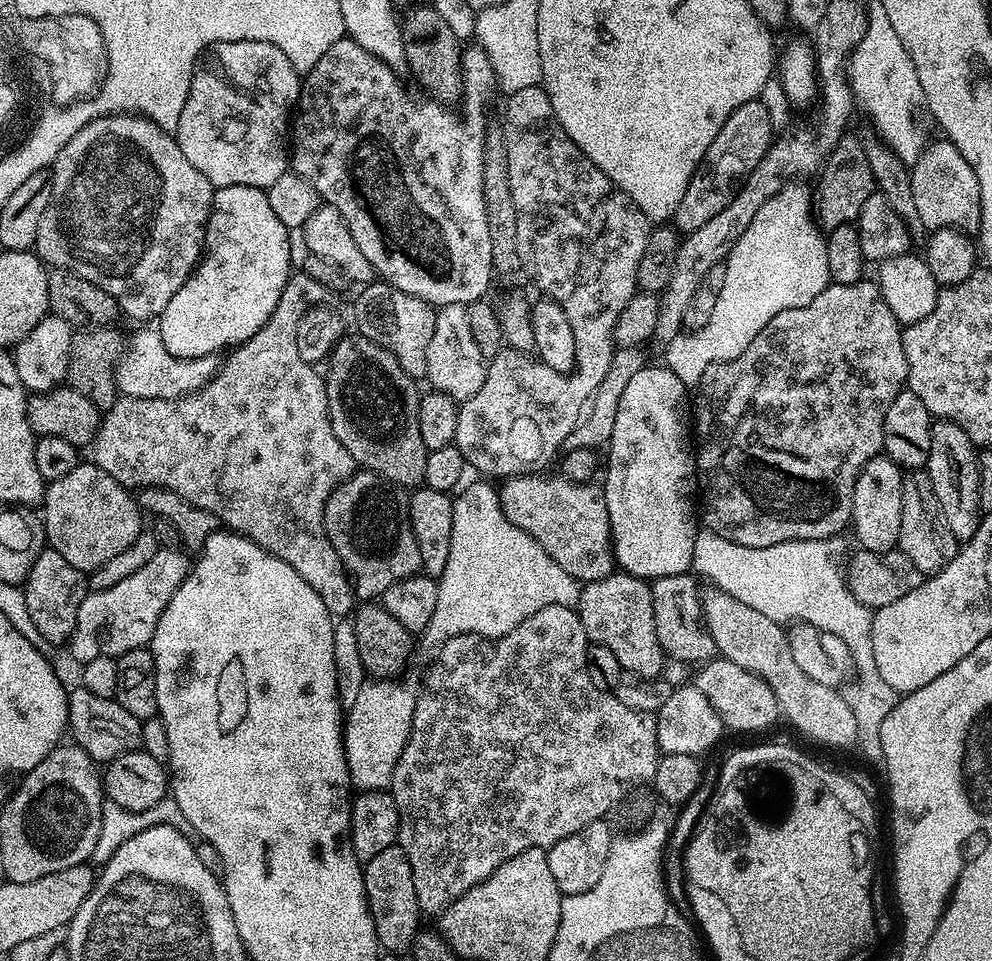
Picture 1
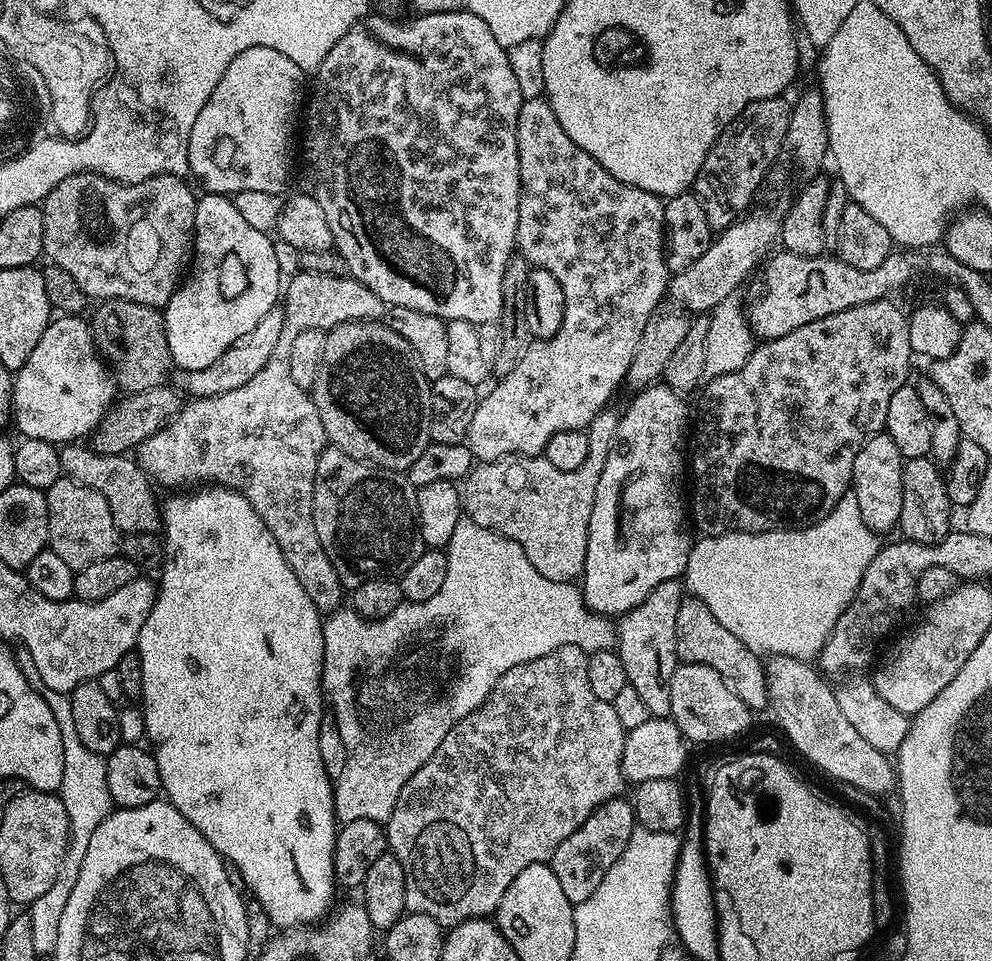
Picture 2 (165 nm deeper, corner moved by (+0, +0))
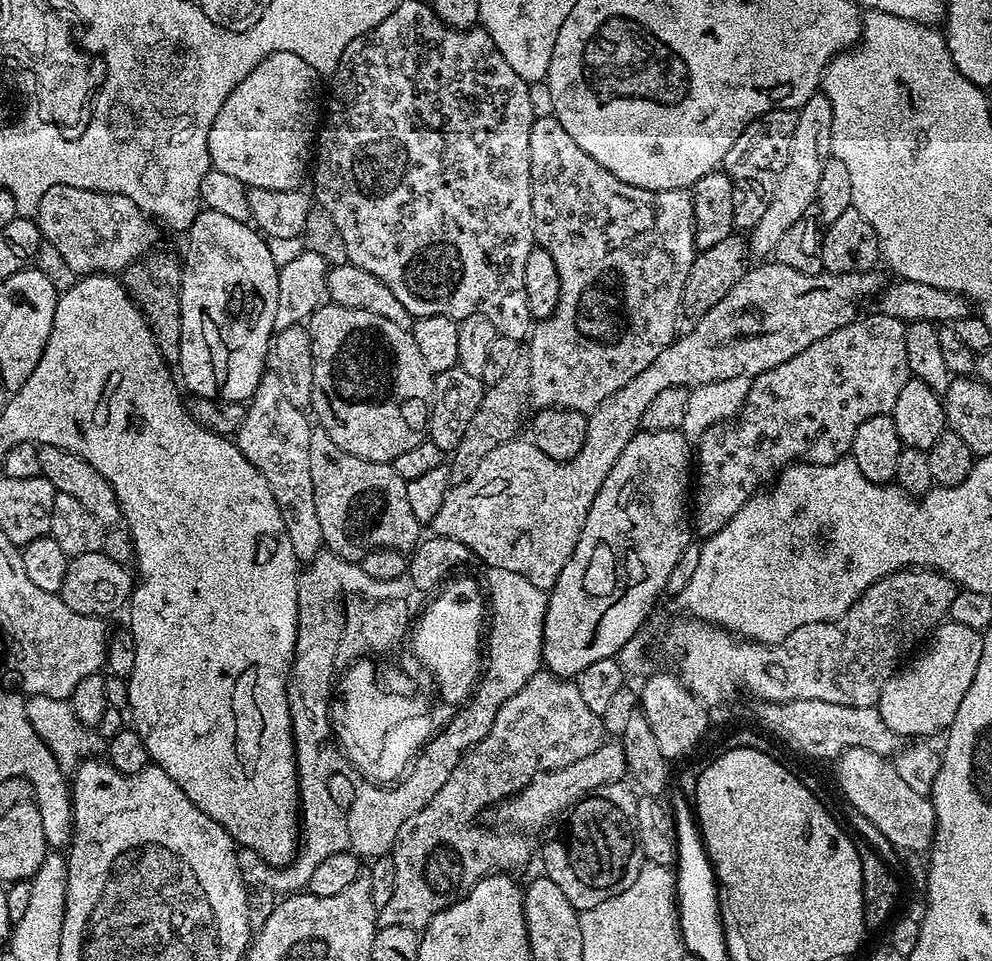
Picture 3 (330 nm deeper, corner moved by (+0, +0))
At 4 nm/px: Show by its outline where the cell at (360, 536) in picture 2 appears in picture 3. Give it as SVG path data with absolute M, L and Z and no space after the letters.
M319 426L313 427L310 434L310 478L314 486L314 510L318 514L318 526L322 526L324 548L338 558L359 562L365 554L377 550L408 554L421 539L422 525L418 518L414 518L414 510L410 510L410 502L406 499L408 481L394 474L391 463L375 464L346 454Z

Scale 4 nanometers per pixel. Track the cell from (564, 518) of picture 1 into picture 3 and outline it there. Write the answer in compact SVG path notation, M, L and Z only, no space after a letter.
M760 262L757 263L760 264L757 266L757 268L752 268L749 267L747 271L745 271L744 277L739 280L736 285L732 287L730 290L730 294L726 294L726 298L722 298L722 302L718 302L718 306L714 306L711 310L709 310L704 317L701 318L701 320L695 321L691 325L692 328L689 330L688 333L685 334L680 334L677 335L676 339L672 341L672 343L666 345L664 349L662 350L662 354L658 354L658 358L654 358L654 362L650 362L650 366L646 366L646 370L642 370L642 374L638 374L631 380L630 382L626 382L626 386L622 386L621 388L618 389L614 394L610 394L605 400L602 401L602 403L599 404L597 408L593 408L590 415L588 416L588 425L586 426L586 440L582 442L582 448L578 450L578 454L569 460L555 460L554 458L550 458L546 454L542 454L542 450L538 450L538 446L534 446L531 442L531 439L524 438L524 440L520 440L521 438L513 438L511 440L507 440L504 444L500 444L495 448L494 450L490 450L489 452L483 453L479 457L480 460L476 464L476 469L473 470L472 473L469 474L468 477L465 478L464 481L461 482L461 484L456 484L453 483L451 487L449 487L448 493L446 494L446 498L442 502L442 506L438 506L438 514L434 514L434 518L432 519L432 523L430 525L431 531L435 533L437 536L445 536L446 538L454 538L458 542L462 542L467 546L467 548L472 551L473 557L478 561L480 560L485 560L487 563L487 567L489 569L491 568L501 568L502 570L510 570L514 571L515 574L520 574L522 577L526 578L527 581L532 582L534 586L538 588L543 588L545 590L550 590L554 586L554 582L558 578L558 574L562 572L562 566L566 564L568 559L570 558L570 554L574 552L574 546L578 544L578 538L582 534L582 530L584 529L584 523L586 522L586 514L590 514L590 506L594 502L594 498L598 494L598 490L602 486L602 482L606 482L606 474L610 474L610 470L614 466L614 462L618 462L618 458L622 454L622 450L626 450L626 446L631 442L632 437L636 435L638 429L640 428L640 419L642 418L642 414L646 410L646 406L650 406L650 402L652 399L654 399L655 396L658 394L662 394L662 390L666 390L667 388L687 388L689 390L693 388L697 388L700 384L709 384L710 382L722 382L726 378L738 378L739 376L747 376L749 378L755 378L760 376L762 373L764 373L766 370L770 370L774 366L778 366L782 362L786 362L790 358L794 358L794 354L802 354L802 350L806 350L806 346L810 346L814 342L818 342L822 338L826 338L826 334L834 334L834 330L838 330L842 326L846 326L847 324L851 324L853 320L857 319L858 316L858 311L856 312L856 307L859 306L860 303L863 302L863 300L868 300L871 298L876 298L879 297L880 293L884 291L886 287L886 279L884 280L884 276L882 273L880 273L880 270L873 270L871 272L826 272L826 271L819 271L819 272L813 272L811 274L806 273L806 272L799 272L798 270L794 270L790 266L786 266L785 264L778 264L775 262Z

